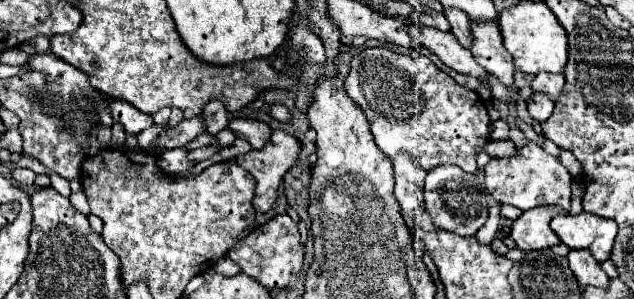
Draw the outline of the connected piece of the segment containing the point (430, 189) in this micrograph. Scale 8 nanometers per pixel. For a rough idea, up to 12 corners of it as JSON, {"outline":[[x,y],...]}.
{"outline":[[432,168],[424,202],[434,224],[474,236],[488,218],[476,174]]}

